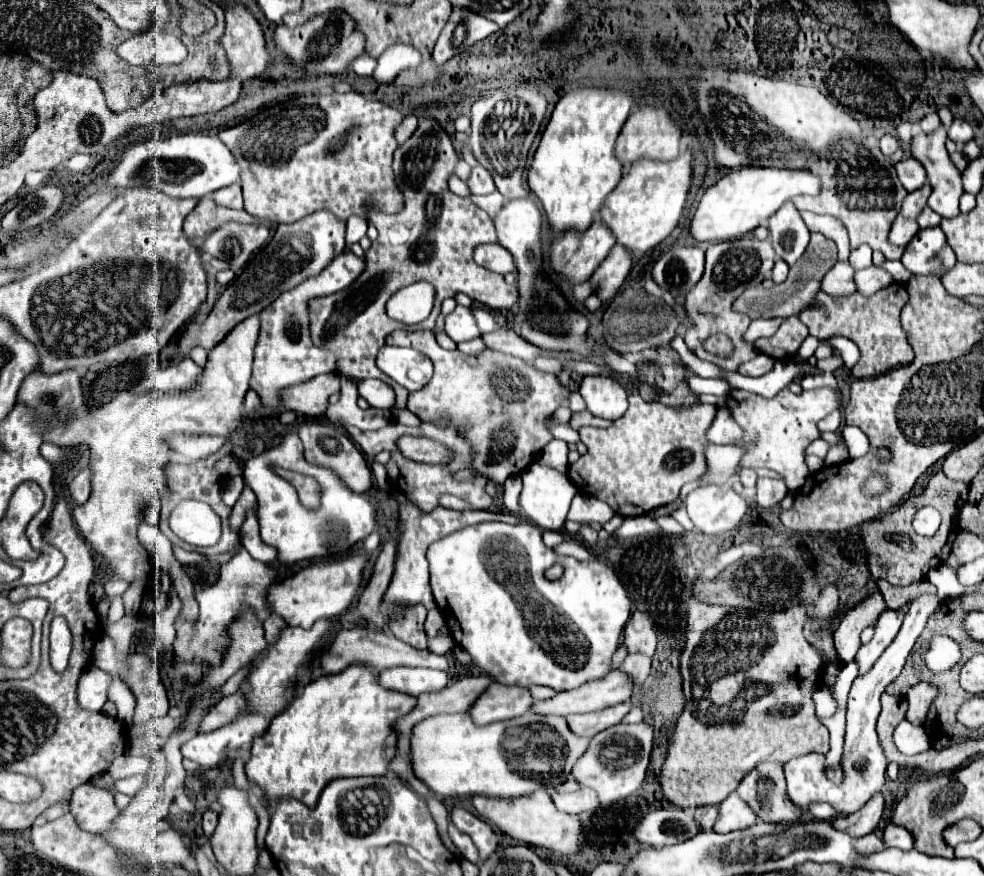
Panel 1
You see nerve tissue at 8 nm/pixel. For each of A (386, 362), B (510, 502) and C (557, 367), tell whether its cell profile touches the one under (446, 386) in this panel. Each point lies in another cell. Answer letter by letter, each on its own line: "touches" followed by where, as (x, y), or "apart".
A: touches (422, 354)
B: touches (511, 476)
C: touches (544, 371)

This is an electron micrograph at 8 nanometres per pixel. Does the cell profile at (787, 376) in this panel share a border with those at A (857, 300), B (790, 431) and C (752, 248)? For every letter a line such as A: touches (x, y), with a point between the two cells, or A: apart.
A: apart
B: touches (758, 393)
C: touches (720, 365)

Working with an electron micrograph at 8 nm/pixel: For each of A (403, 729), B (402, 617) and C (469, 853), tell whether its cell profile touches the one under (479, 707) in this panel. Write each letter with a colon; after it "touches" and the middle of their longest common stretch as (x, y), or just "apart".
A: touches (478, 695)
B: apart
C: apart

